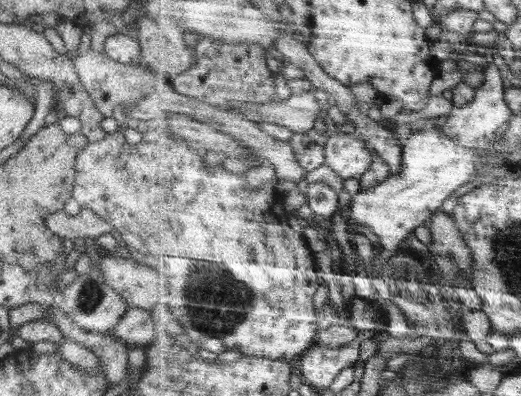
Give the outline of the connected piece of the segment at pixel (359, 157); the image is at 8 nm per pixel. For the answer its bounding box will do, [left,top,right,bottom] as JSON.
[326,129,375,180]

